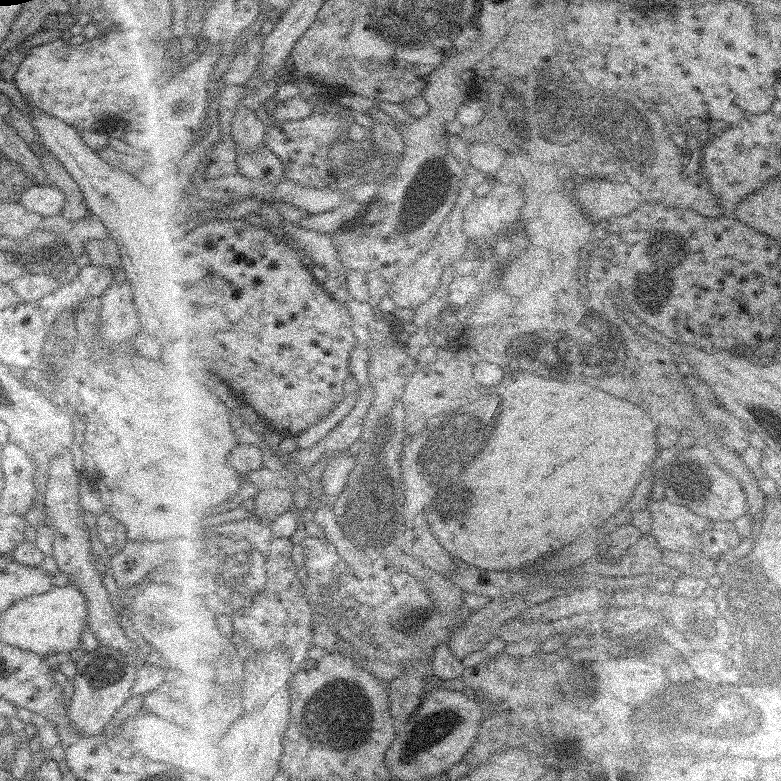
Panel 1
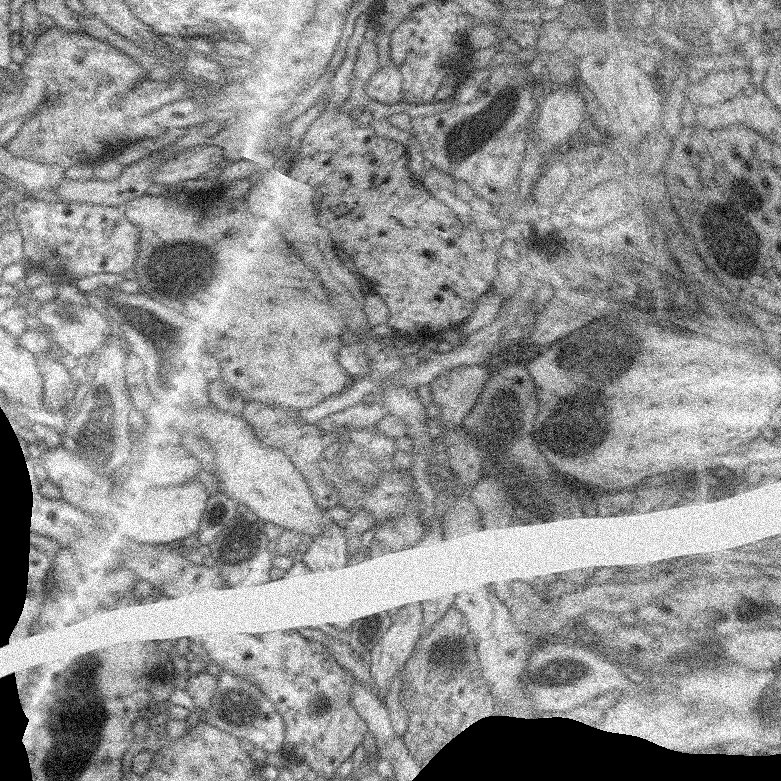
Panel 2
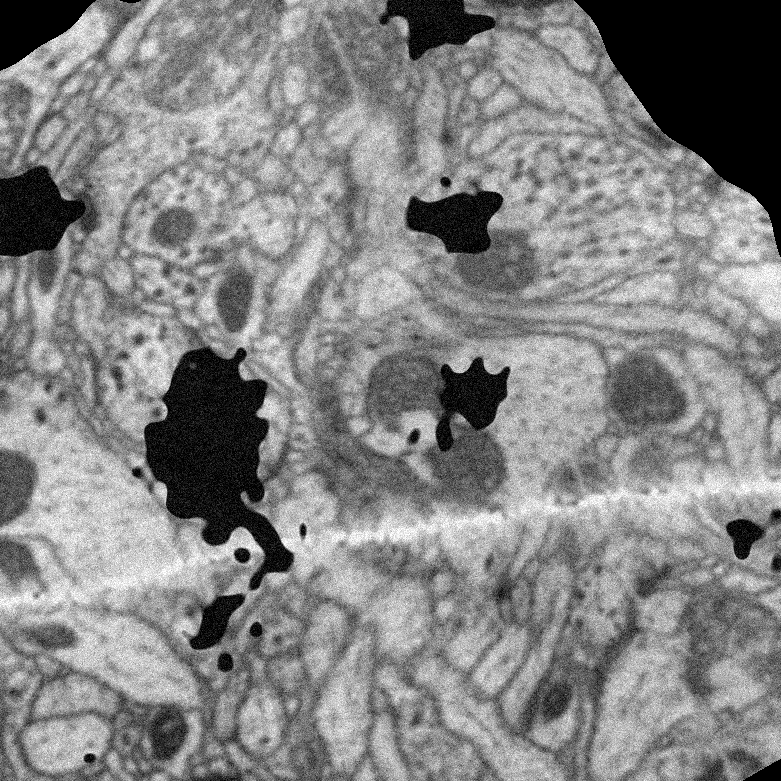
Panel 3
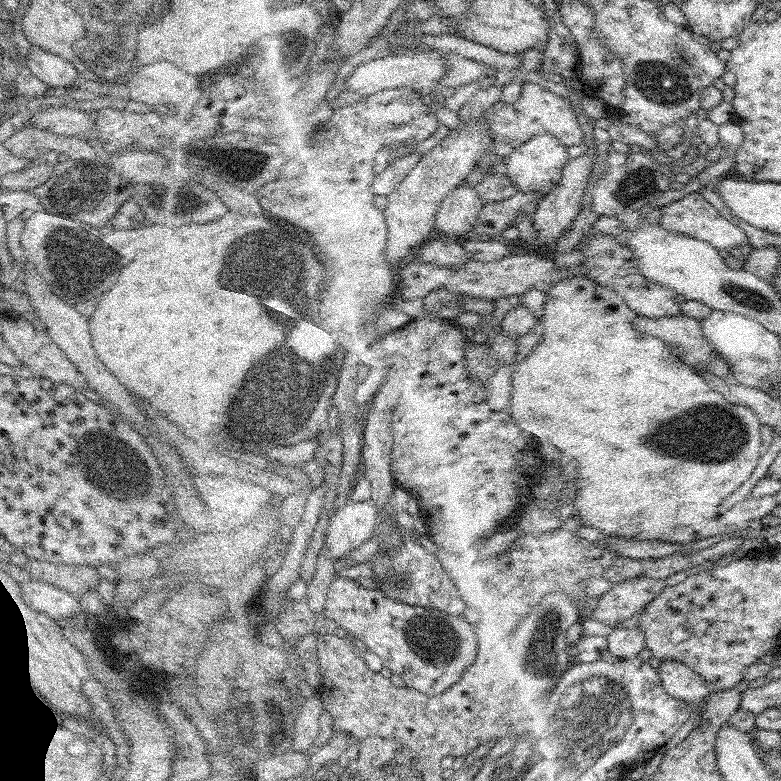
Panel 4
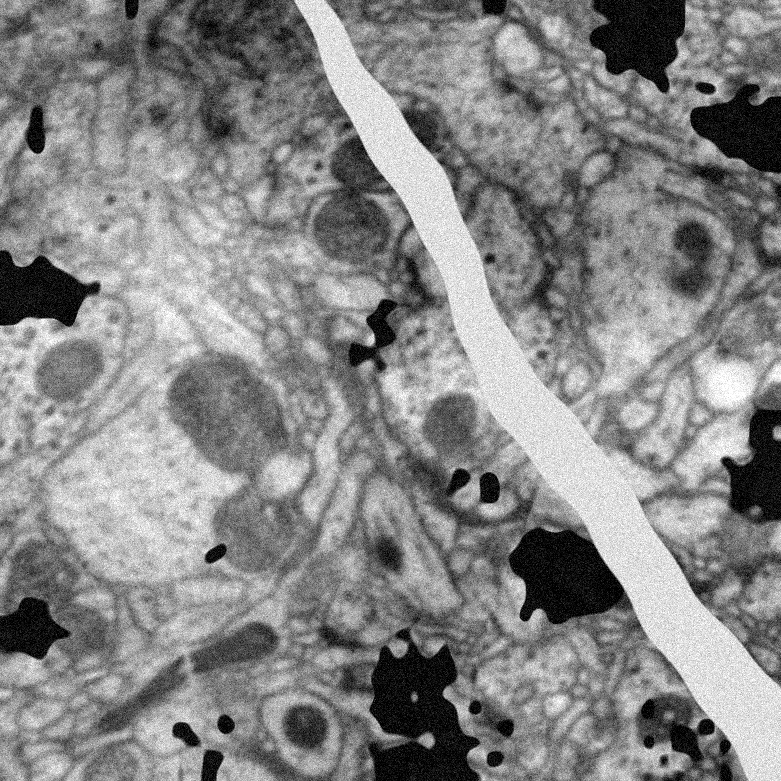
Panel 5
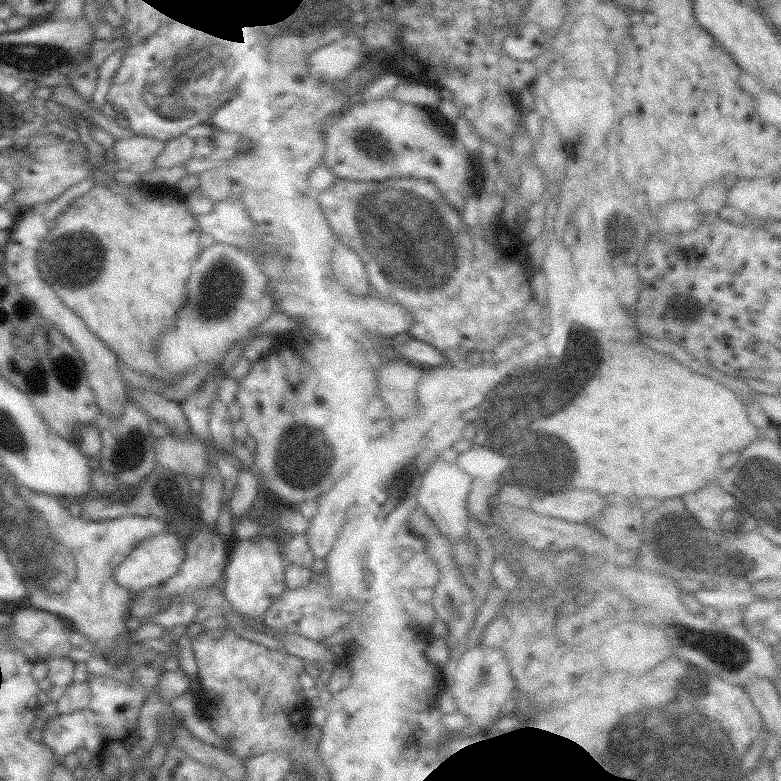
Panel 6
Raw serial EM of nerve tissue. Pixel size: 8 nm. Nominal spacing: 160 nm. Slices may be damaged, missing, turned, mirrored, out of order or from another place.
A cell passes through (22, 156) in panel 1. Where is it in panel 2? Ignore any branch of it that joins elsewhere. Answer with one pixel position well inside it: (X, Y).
(48, 0)

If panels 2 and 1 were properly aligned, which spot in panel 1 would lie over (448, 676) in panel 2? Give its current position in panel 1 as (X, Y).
(345, 728)

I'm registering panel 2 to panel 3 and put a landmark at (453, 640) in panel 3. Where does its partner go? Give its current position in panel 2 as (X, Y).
(502, 585)

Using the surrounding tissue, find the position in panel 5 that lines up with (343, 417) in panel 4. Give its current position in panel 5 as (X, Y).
(312, 395)

